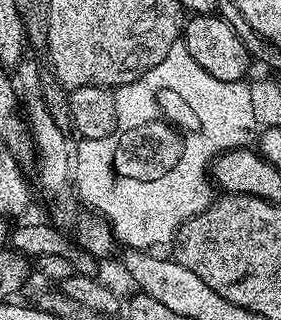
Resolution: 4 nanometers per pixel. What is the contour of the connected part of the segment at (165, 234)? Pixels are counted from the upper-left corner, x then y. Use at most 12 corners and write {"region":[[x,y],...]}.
{"region":[[180,41],[114,88],[73,191],[127,249],[213,202],[257,131],[250,89]]}

